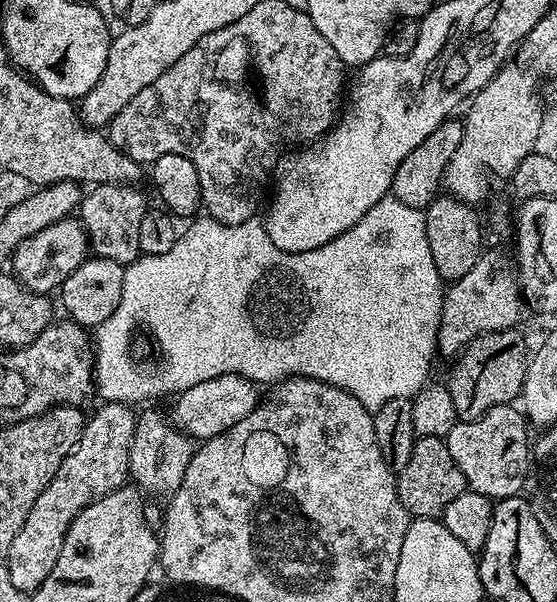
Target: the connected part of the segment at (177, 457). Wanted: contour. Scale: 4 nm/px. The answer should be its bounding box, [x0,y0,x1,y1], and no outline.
[129,411,194,497]

